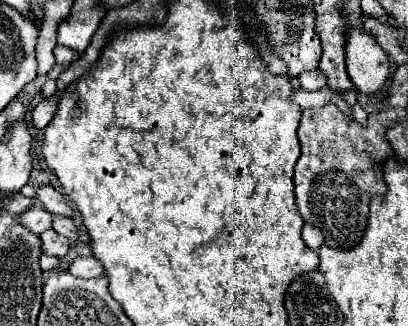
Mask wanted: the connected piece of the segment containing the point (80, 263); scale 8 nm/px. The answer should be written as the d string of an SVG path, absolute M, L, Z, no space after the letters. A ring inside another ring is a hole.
M77 256L73 260L73 264L69 266L69 272L73 276L79 276L79 278L99 278L99 276L105 274L105 268L103 268L103 264L97 258Z

